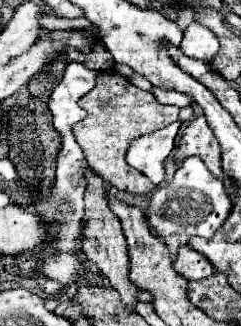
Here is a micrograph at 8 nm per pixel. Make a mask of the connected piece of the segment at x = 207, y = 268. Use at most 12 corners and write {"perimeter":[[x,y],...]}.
{"perimeter":[[179,248],[173,268],[187,280],[203,280],[215,272],[197,250]]}

